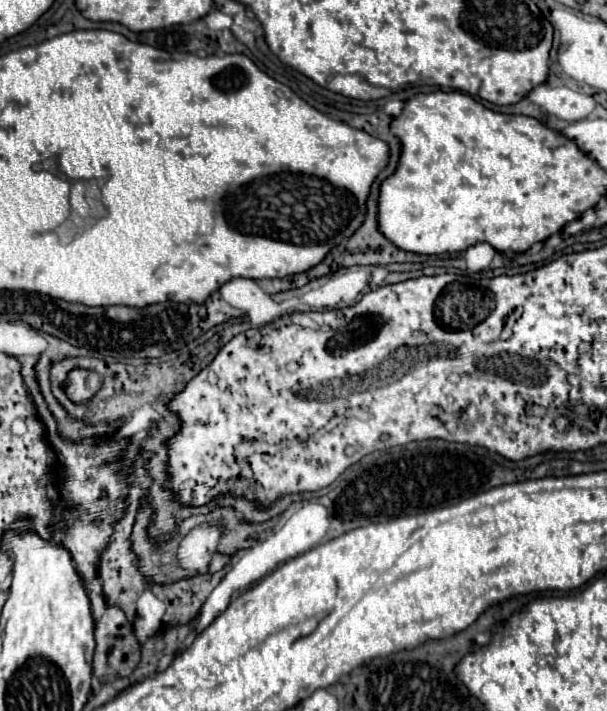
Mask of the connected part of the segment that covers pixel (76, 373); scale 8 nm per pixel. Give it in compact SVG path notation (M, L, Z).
M74 369L68 375L66 393L74 403L84 403L98 391L98 387L100 387L100 377L94 371Z

